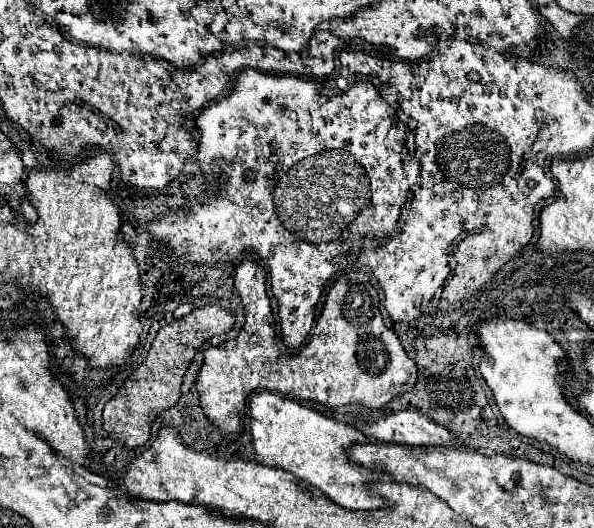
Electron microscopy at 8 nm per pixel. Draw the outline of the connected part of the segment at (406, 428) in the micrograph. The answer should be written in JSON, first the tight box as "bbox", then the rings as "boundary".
{"bbox":[356,410,456,446],"boundary":[[[400,410],[378,422],[362,422],[358,416],[356,428],[372,440],[408,446],[450,446],[456,442],[454,434],[426,418],[418,410]]]}

